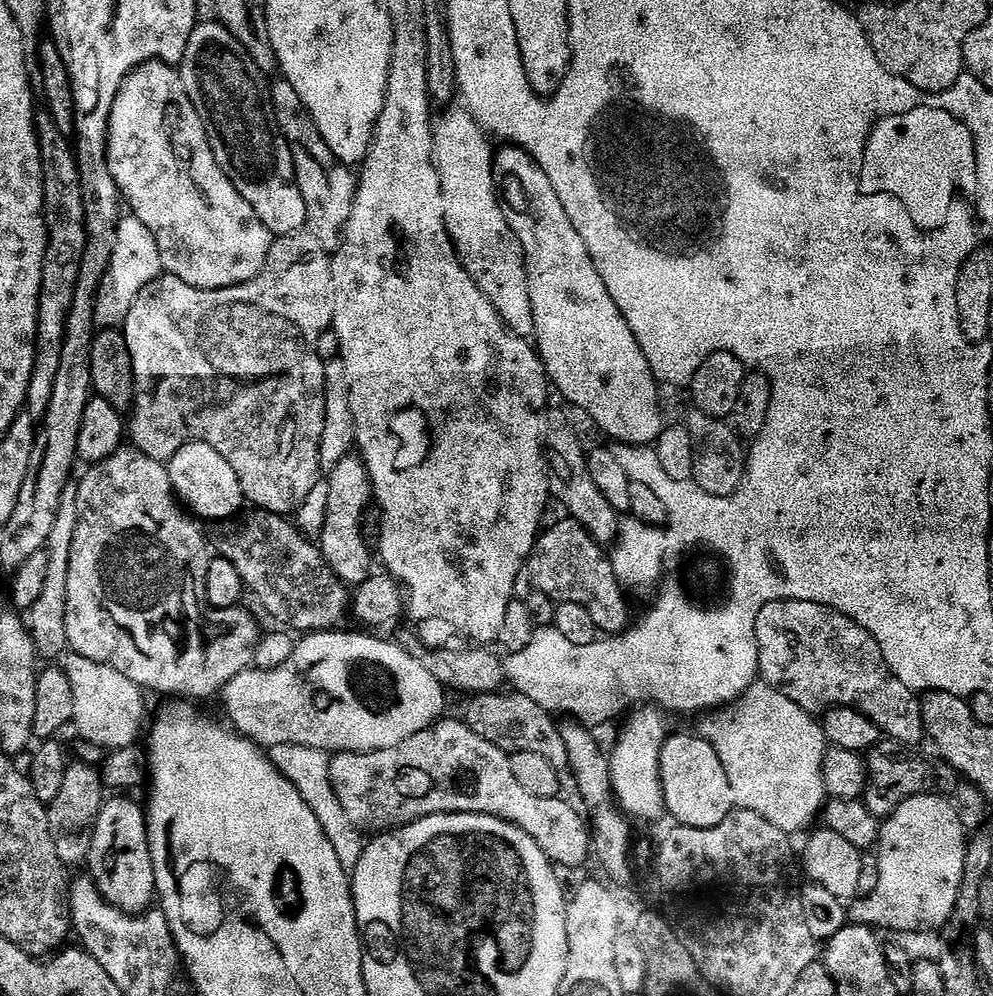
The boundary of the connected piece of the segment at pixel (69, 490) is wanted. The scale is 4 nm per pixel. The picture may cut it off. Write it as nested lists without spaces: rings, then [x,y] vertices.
[[[69,482],[62,494],[62,502],[59,503],[58,515],[54,520],[54,527],[50,530],[50,538],[47,539],[45,549],[48,553],[46,578],[43,579],[42,592],[35,600],[34,606],[29,609],[28,621],[37,655],[46,662],[57,661],[63,657],[68,647],[66,638],[66,599],[67,579],[69,577],[70,552],[73,549],[74,535],[80,517],[79,485]]]

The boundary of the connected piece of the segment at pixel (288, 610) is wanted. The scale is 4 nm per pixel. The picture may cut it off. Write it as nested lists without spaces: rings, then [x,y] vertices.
[[[248,510],[239,518],[215,525],[216,548],[221,557],[234,562],[234,568],[242,578],[245,589],[256,595],[256,600],[277,620],[277,625],[296,634],[311,634],[335,629],[350,612],[350,588],[334,574],[334,570],[320,553],[319,547],[300,531],[291,519],[274,512]]]

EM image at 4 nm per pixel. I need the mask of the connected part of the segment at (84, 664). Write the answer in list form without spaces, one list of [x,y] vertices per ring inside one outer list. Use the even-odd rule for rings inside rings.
[[[70,652],[65,655],[62,667],[70,678],[74,692],[74,714],[72,726],[75,727],[79,739],[98,744],[107,750],[118,750],[122,747],[133,747],[136,737],[144,720],[144,692],[136,683],[131,682],[124,674],[115,670],[114,667],[106,666],[104,663],[94,662],[93,659],[83,658],[81,655]]]

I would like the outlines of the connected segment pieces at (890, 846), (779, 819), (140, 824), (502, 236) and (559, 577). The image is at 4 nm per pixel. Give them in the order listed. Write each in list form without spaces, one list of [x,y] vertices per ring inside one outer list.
[[[921,794],[906,798],[880,825],[878,857],[880,873],[878,886],[872,894],[847,905],[847,919],[853,924],[871,926],[895,934],[920,932],[923,928],[943,929],[951,918],[954,902],[958,902],[958,890],[962,886],[964,859],[968,853],[966,831],[958,820],[951,799],[943,800],[933,794]]]
[[[757,682],[734,703],[707,713],[701,720],[698,734],[718,750],[737,809],[758,814],[789,834],[811,829],[815,820],[817,823],[826,803],[822,766],[830,745],[813,713],[790,702],[776,688]]]
[[[132,798],[120,799],[124,800],[109,799],[100,812],[100,817],[94,830],[92,845],[90,846],[86,872],[87,875],[92,877],[92,881],[96,883],[97,890],[102,894],[102,898],[106,898],[106,902],[110,902],[115,908],[123,912],[139,914],[149,911],[157,899],[154,862],[148,845],[148,821],[145,809],[141,805],[139,808],[134,801],[128,800]]]
[[[448,106],[443,109],[444,112],[439,113],[438,119],[435,121],[432,129],[432,138],[434,141],[434,163],[440,172],[440,189],[444,192],[444,221],[448,223],[448,234],[452,237],[452,245],[456,248],[456,254],[460,258],[461,266],[468,271],[470,278],[474,278],[474,282],[478,286],[478,290],[482,290],[482,294],[486,294],[486,298],[494,306],[497,314],[504,319],[504,325],[514,333],[515,336],[525,338],[531,337],[536,331],[534,326],[534,306],[530,306],[530,286],[528,285],[528,267],[524,261],[524,251],[518,242],[518,238],[514,234],[514,230],[510,230],[510,226],[506,222],[506,214],[504,213],[504,205],[500,203],[500,197],[496,191],[496,179],[492,173],[492,161],[494,159],[494,148],[491,148],[490,138],[487,133],[481,130],[478,122],[468,112],[467,107]]]
[[[564,518],[561,524],[554,525],[549,532],[548,529],[541,531],[536,545],[532,548],[532,555],[528,557],[526,572],[527,575],[532,575],[531,587],[548,595],[556,604],[577,604],[586,609],[601,633],[619,634],[629,627],[628,600],[624,597],[626,589],[615,577],[609,553],[575,520]]]

